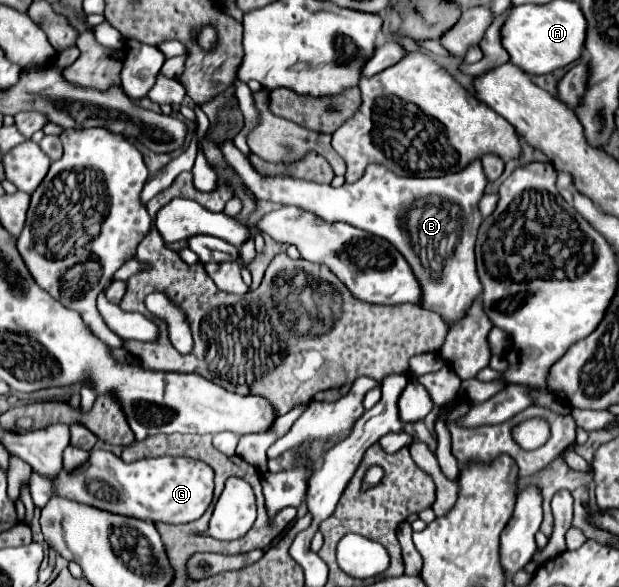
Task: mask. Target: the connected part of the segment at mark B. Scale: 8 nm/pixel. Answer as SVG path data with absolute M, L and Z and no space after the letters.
M224 142L220 150L226 162L258 196L258 200L300 206L304 210L314 212L326 222L346 222L388 240L410 264L422 290L422 306L440 314L446 324L454 324L464 318L472 302L482 294L482 286L474 266L474 242L478 226L482 222L482 216L478 212L478 200L482 198L488 182L482 174L480 162L470 164L458 174L448 174L442 178L398 176L386 166L374 162L354 184L332 188L330 184L306 182L292 176L264 176L254 170L248 158L232 142Z

